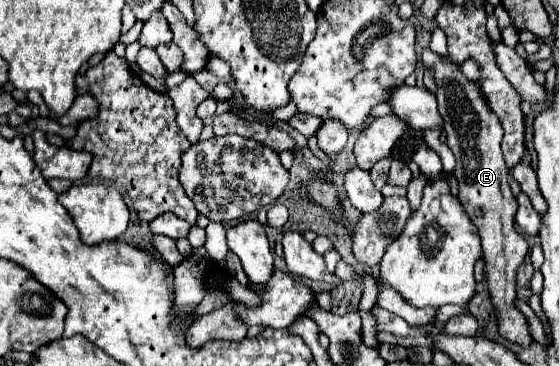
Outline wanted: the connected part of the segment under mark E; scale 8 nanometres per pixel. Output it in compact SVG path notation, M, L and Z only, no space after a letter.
M429 48L423 50L421 58L425 66L431 66L435 70L435 78L439 86L437 90L439 114L443 118L447 146L453 150L457 160L453 176L459 184L459 202L463 204L471 222L477 226L483 242L487 292L499 322L499 334L505 340L525 348L533 342L533 336L531 336L527 318L515 306L515 274L517 274L517 268L523 264L529 246L525 238L515 230L515 222L513 222L517 200L509 190L509 170L501 154L503 126L499 118L487 108L487 102L477 90L475 82L465 80L465 76L459 72L459 66L451 64L449 58L441 58Z

